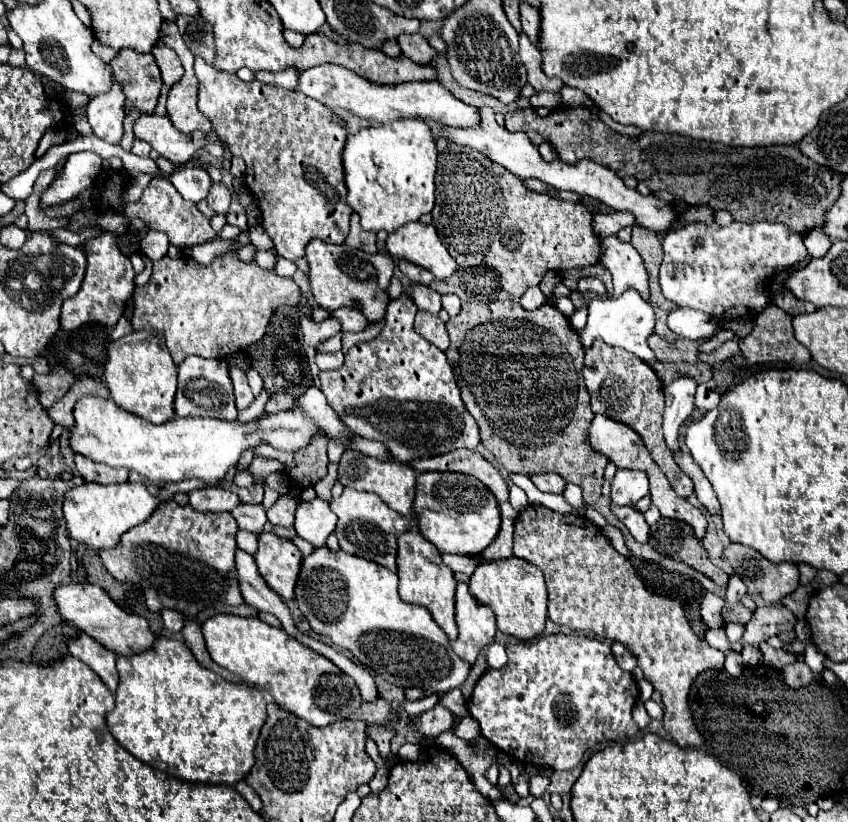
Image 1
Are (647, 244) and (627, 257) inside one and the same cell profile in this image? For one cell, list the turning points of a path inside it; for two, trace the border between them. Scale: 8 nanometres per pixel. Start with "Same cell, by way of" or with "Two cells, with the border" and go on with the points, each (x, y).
Two cells, with the border (631, 242), (631, 245), (640, 252), (648, 273), (649, 302)

